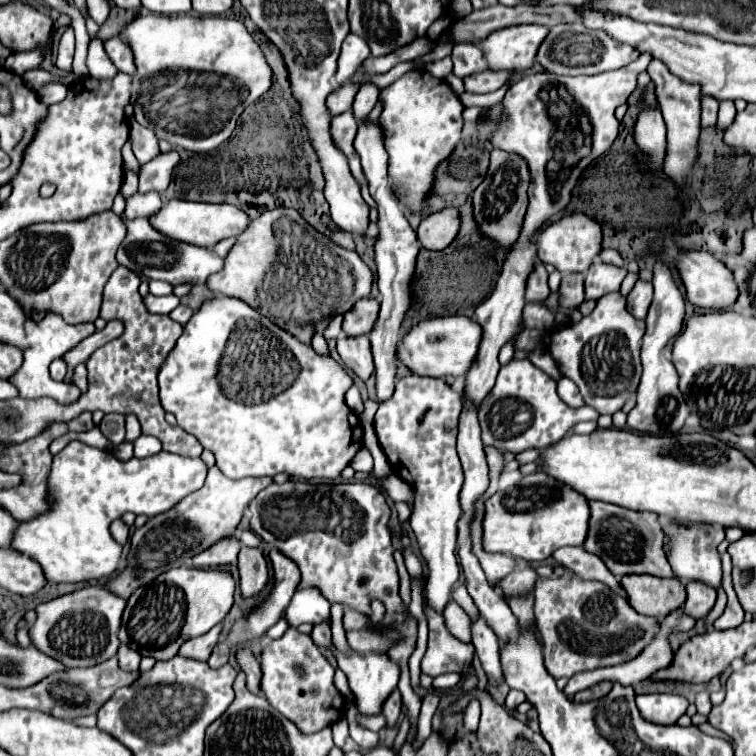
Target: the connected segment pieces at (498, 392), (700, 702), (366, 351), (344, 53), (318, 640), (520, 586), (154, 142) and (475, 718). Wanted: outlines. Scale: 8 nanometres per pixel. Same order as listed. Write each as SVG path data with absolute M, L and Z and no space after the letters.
M515 358L509 364L501 366L491 396L487 396L479 406L483 444L495 446L497 450L509 450L515 454L527 448L545 450L559 442L575 422L597 422L597 418L597 410L589 406L581 406L577 410L565 406L565 402L561 402L557 394L557 382L549 374L539 370L531 360Z
M699 692L697 698L695 698L695 706L697 706L697 712L699 712L699 714L707 716L709 710L711 710L711 706L713 706L711 700L709 700L709 692Z
M339 336L337 352L347 368L351 368L361 380L367 380L373 374L371 344L367 336Z
M349 34L341 46L341 56L337 60L337 74L335 80L337 84L345 84L349 82L351 74L355 74L357 66L369 56L369 44L365 42L365 38L357 36L357 34Z
M323 620L319 624L313 624L311 638L313 638L313 642L319 648L327 648L329 646L329 640L331 640L331 622L329 620Z
M523 568L523 570L515 570L507 578L503 578L501 580L501 590L503 590L503 594L523 594L527 590L533 590L535 582L537 582L535 570Z
M129 122L131 126L131 144L133 144L133 154L137 156L139 164L149 162L151 158L155 158L161 150L159 150L159 138L145 126L141 126L139 122Z
M473 698L469 702L469 706L465 708L463 726L465 726L467 732L475 732L477 730L477 724L479 724L479 702L477 702L477 698Z

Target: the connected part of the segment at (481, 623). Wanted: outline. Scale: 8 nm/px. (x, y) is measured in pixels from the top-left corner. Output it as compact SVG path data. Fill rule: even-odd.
M481 616L471 620L471 644L475 646L475 654L479 656L483 668L489 676L489 682L491 684L503 682L497 634L493 634L493 630L489 630L489 624Z

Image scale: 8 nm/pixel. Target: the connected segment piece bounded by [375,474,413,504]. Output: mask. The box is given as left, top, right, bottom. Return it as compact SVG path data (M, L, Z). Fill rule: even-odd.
M387 474L387 476L377 476L375 478L383 488L385 488L385 492L393 498L393 500L405 500L405 502L413 502L413 498L411 498L411 486L409 484L405 484L403 482L403 478L397 478L395 474Z

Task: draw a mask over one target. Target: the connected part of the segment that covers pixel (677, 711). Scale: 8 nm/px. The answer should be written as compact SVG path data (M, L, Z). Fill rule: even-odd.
M643 694L637 696L641 716L653 724L675 724L687 710L687 698L677 694Z

